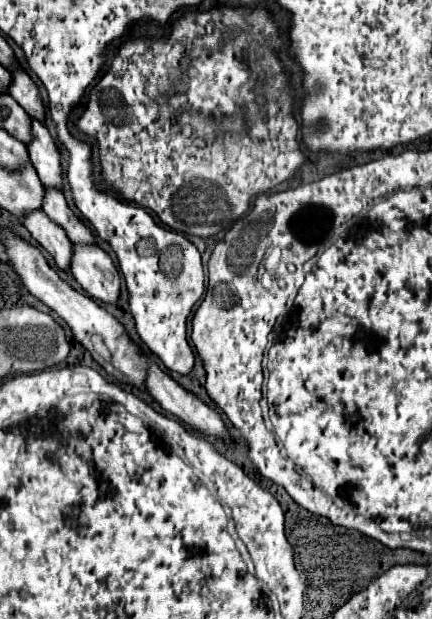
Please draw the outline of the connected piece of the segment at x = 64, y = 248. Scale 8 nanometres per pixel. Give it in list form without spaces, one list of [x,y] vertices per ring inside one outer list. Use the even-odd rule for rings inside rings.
[[[43,211],[25,213],[23,225],[37,239],[37,243],[53,255],[57,265],[67,271],[71,261],[71,241],[65,235],[65,229],[53,223],[53,219],[49,219]]]

